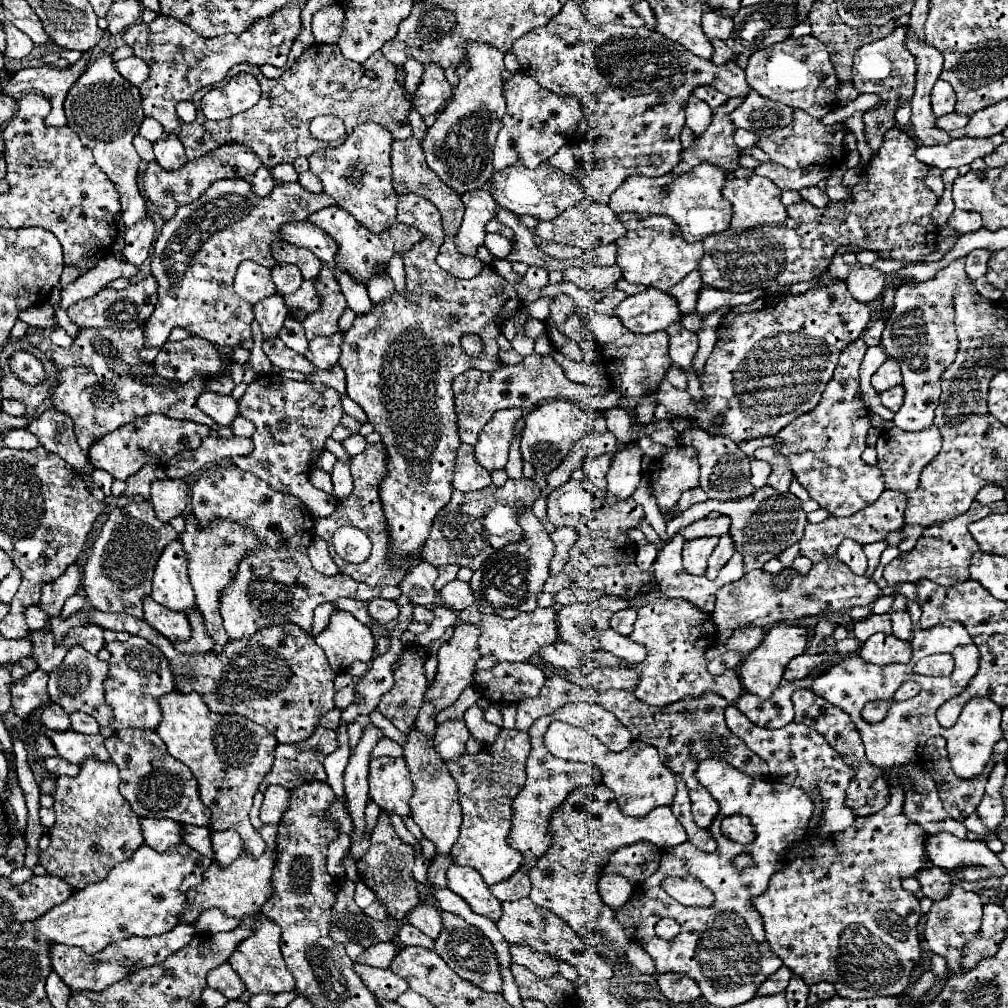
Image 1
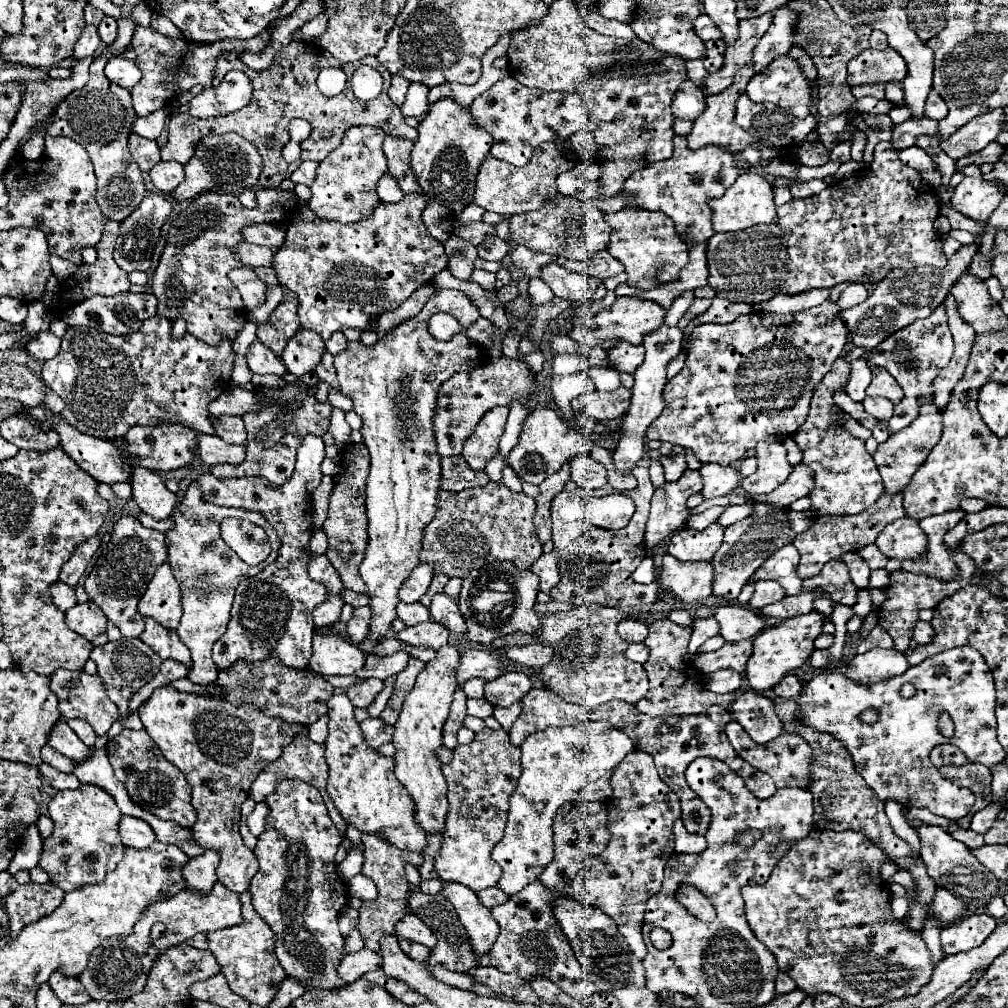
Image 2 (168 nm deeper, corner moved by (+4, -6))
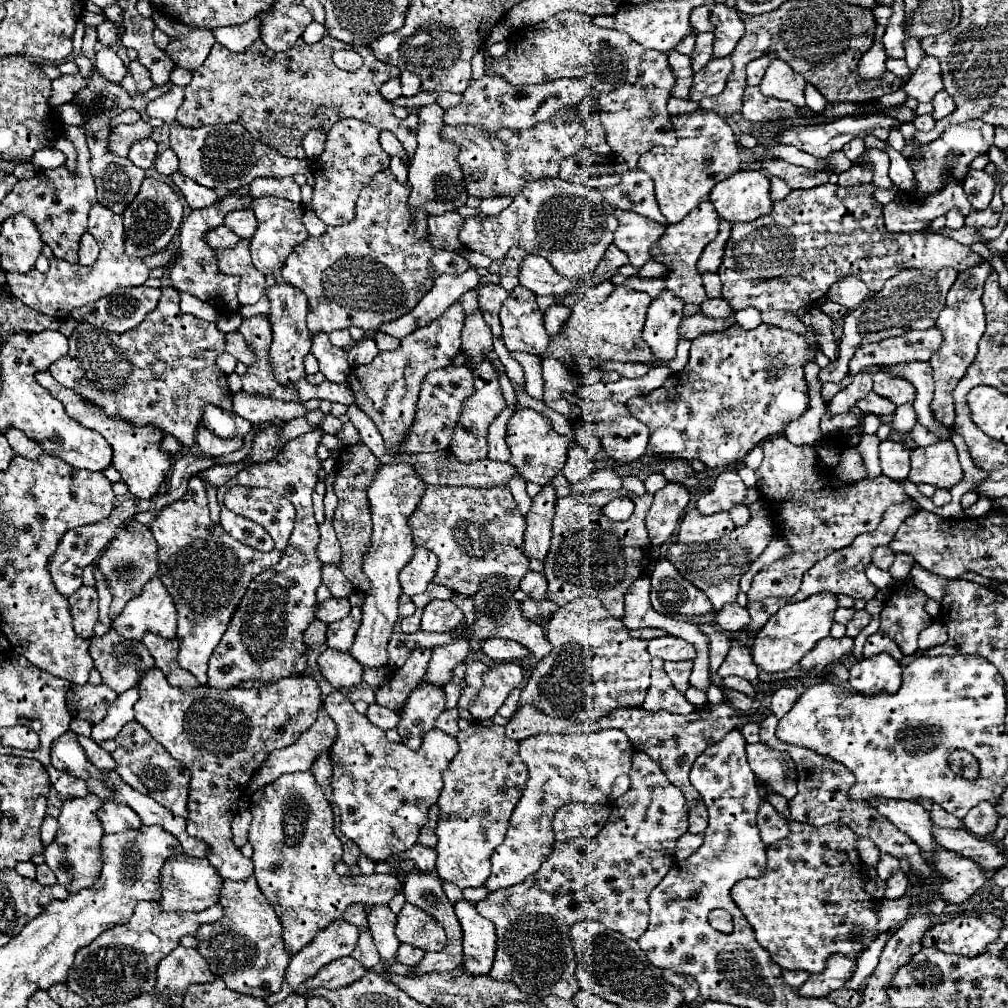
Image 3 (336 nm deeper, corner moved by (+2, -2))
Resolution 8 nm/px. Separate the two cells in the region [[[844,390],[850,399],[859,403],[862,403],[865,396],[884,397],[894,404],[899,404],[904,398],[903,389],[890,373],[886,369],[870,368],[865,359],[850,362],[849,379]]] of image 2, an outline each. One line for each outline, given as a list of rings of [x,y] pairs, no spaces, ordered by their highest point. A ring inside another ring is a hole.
[[[855,359],[850,362],[849,379],[844,385],[845,393],[853,401],[862,403],[871,381],[872,368],[866,363],[865,359]]]
[[[874,367],[872,368],[872,381],[866,389],[866,396],[884,397],[894,404],[899,404],[904,398],[904,392],[890,373],[886,372],[886,369]]]

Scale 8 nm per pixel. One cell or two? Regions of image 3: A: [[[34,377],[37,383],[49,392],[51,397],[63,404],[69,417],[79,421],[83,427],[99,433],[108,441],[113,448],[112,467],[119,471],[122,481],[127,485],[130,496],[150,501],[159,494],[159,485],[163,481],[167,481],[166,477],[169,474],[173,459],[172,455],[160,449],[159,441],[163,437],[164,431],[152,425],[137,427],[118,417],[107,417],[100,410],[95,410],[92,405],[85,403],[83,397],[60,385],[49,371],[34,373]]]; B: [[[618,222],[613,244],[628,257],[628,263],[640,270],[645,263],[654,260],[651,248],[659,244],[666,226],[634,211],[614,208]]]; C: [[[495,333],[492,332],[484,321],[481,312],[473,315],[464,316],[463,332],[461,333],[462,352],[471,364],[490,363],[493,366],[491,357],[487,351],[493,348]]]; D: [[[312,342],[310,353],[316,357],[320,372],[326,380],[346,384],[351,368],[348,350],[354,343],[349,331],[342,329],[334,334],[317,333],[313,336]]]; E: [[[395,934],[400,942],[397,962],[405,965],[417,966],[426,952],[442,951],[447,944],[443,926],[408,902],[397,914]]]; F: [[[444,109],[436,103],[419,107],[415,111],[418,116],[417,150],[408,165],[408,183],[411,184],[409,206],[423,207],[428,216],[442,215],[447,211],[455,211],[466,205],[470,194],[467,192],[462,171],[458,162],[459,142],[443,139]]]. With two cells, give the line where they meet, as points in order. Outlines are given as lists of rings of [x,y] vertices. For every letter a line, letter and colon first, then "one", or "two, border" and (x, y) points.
A: one
B: one
C: one
D: two, border (328, 334), (327, 336), (332, 344), (347, 350)
E: two, border (400, 944), (407, 942), (426, 951)
F: one

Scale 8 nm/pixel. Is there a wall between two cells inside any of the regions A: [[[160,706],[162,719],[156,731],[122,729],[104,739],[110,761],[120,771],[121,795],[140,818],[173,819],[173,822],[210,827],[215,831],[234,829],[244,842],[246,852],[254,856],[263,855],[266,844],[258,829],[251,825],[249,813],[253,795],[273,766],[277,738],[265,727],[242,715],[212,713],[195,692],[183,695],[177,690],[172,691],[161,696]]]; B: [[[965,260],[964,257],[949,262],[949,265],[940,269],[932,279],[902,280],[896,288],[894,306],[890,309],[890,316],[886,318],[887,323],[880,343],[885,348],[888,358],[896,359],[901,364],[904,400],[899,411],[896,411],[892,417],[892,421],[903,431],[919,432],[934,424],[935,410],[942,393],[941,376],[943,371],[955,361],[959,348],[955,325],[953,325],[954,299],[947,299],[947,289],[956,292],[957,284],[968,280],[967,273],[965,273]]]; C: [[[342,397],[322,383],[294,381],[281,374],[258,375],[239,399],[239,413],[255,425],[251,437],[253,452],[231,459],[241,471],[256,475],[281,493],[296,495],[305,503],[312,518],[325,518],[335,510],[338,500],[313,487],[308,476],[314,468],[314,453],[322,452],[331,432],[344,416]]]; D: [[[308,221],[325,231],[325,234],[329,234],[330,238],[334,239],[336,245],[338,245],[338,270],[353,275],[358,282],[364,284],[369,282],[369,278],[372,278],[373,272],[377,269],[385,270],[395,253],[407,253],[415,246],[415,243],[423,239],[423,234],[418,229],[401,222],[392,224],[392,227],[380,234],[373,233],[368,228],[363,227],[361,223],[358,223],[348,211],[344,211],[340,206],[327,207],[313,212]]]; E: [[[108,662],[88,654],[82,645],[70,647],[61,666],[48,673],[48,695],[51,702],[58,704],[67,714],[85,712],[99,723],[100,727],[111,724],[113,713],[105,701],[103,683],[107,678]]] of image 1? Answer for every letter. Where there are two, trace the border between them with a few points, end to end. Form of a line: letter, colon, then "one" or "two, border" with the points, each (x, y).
A: two, border (156, 731), (168, 752), (180, 760), (194, 776), (200, 799), (210, 811), (209, 826)
B: one
C: one
D: one
E: one

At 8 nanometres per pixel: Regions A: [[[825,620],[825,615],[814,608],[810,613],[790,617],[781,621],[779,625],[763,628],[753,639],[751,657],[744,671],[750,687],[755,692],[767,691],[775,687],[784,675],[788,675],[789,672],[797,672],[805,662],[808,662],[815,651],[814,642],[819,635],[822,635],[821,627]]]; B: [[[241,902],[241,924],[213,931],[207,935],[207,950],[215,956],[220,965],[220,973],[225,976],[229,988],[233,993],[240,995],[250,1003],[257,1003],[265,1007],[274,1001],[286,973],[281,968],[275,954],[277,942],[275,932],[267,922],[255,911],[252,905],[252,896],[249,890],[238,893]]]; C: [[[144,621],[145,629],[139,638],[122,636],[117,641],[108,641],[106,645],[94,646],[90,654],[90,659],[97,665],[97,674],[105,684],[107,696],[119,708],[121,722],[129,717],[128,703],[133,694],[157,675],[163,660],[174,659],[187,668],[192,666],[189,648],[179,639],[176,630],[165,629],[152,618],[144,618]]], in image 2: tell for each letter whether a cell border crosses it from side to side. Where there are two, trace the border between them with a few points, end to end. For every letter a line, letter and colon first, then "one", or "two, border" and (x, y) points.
A: one
B: one
C: two, border (138, 638), (150, 648), (162, 660)

